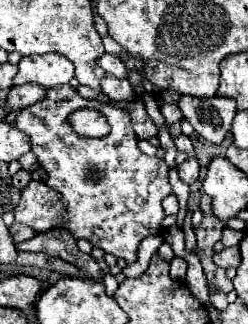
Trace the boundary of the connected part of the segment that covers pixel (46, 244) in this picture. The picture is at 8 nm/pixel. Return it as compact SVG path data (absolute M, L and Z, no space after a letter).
M55 227L53 231L37 233L33 239L17 243L17 249L19 251L43 251L47 255L59 257L59 259L87 271L91 279L101 281L97 261L91 255L79 251L79 247L75 245L75 237L69 235L69 231L65 231L63 227Z

